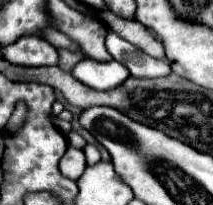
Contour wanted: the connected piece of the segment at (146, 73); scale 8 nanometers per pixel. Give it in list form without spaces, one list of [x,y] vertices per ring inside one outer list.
[[[109,30],[107,34],[107,50],[113,56],[113,60],[127,66],[131,76],[135,78],[161,78],[171,74],[171,66],[167,60],[157,60],[147,56],[133,44],[121,40],[113,30]]]

